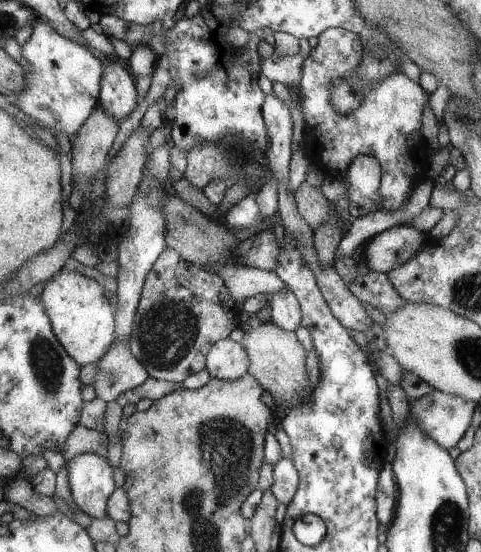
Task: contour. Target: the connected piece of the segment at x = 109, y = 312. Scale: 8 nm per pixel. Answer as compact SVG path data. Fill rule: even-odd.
M64 268L59 274L55 274L49 283L39 287L39 298L48 312L52 329L60 345L64 346L69 357L75 360L77 365L83 367L87 364L96 364L117 340L115 309L110 305L110 300L105 297L105 289L95 280Z

